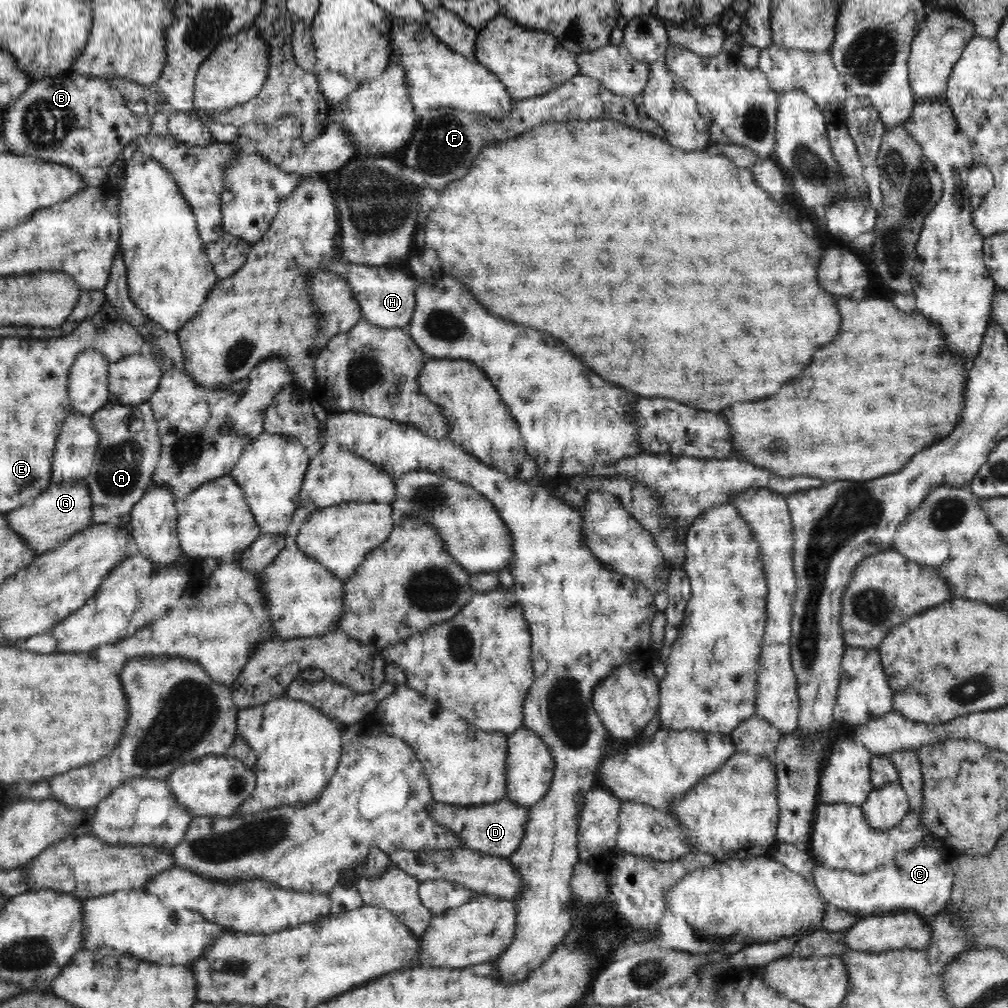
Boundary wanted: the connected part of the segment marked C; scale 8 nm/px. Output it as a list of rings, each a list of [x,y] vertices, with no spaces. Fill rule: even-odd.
[[[925,835],[919,846],[902,854],[896,862],[874,872],[854,874],[849,870],[829,869],[815,861],[811,875],[823,900],[842,910],[863,917],[904,909],[925,918],[945,910],[954,880],[954,860],[958,855],[954,848],[948,847],[939,837]]]

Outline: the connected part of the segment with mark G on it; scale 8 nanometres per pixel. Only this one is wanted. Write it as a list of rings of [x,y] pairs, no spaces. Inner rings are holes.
[[[86,479],[68,482],[51,482],[48,488],[41,492],[34,500],[22,504],[16,510],[5,512],[8,525],[20,534],[22,540],[30,545],[37,554],[47,553],[49,550],[62,546],[73,534],[84,527],[92,525],[92,494],[88,489]]]

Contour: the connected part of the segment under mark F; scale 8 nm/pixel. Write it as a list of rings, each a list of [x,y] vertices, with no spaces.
[[[578,74],[574,78],[564,81],[560,86],[556,86],[546,94],[514,101],[510,112],[506,112],[502,120],[490,118],[479,112],[462,112],[455,108],[436,108],[436,110],[430,110],[422,118],[417,119],[414,136],[412,136],[412,140],[406,146],[406,154],[404,156],[406,164],[402,165],[422,174],[424,177],[423,181],[429,184],[430,188],[440,193],[440,190],[446,188],[450,182],[460,180],[460,178],[464,178],[470,172],[470,168],[474,166],[474,160],[478,158],[478,154],[482,148],[494,146],[498,142],[514,140],[514,138],[522,136],[524,132],[528,132],[528,130],[532,130],[534,126],[540,124],[552,124],[552,122],[560,124],[560,122],[572,122],[574,120],[582,120],[584,122],[588,122],[588,120],[616,120],[620,124],[631,126],[642,132],[650,132],[663,138],[665,136],[665,130],[653,118],[650,118],[650,115],[643,108],[636,106],[632,98],[626,100],[625,97],[618,96],[610,92],[610,90],[605,89],[600,84],[600,81],[590,76]]]

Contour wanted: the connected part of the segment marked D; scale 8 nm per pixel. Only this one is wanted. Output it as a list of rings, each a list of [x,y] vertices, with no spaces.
[[[502,799],[487,805],[451,805],[448,803],[432,802],[428,806],[434,821],[442,823],[463,840],[464,846],[484,854],[510,858],[524,837],[524,828],[528,822],[529,808],[510,799]]]

